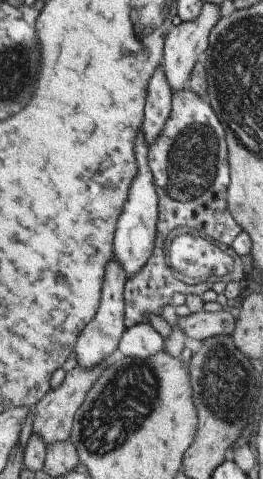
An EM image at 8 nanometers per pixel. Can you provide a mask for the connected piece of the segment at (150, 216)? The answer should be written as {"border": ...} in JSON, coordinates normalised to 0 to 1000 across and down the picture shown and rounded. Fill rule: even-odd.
{"border":[[[532,278],[521,296],[521,340],[529,340],[532,363],[506,380],[502,397],[490,399],[490,415],[475,428],[471,445],[460,449],[433,503],[433,539],[475,557],[487,582],[513,582],[529,566],[559,553],[559,545],[582,534],[597,501],[597,466],[605,459],[605,407],[597,407],[597,386],[589,370],[567,349],[567,303],[551,294],[551,282]]]}

